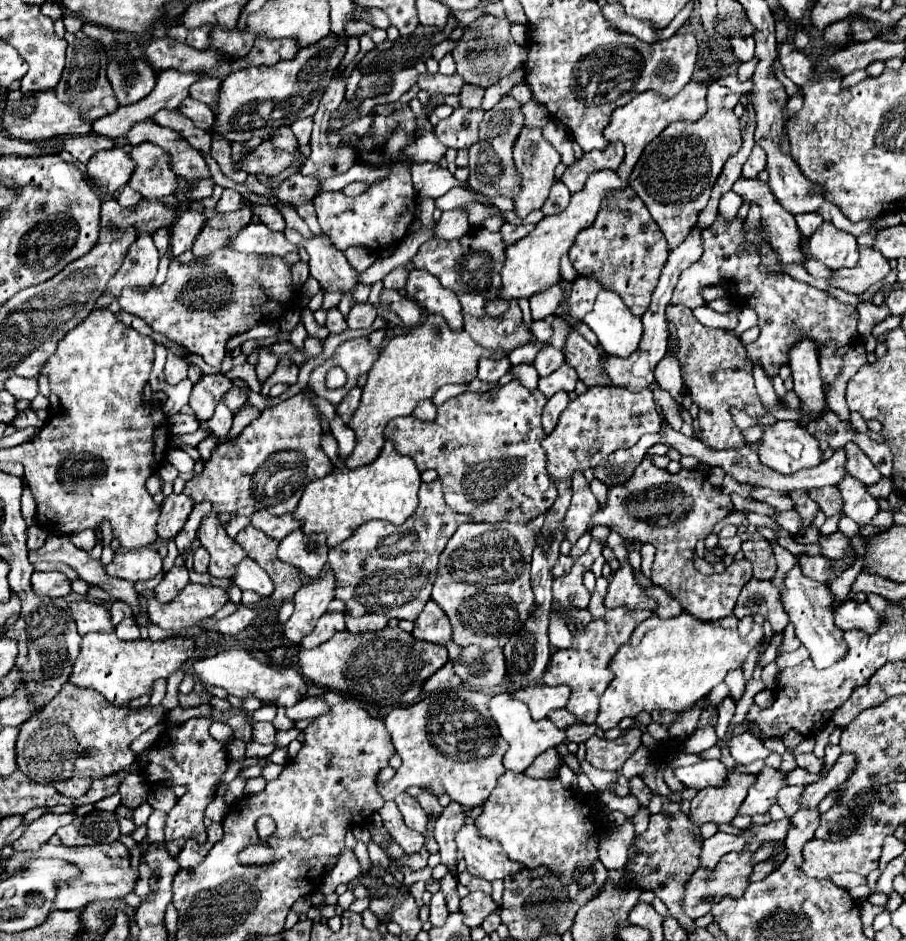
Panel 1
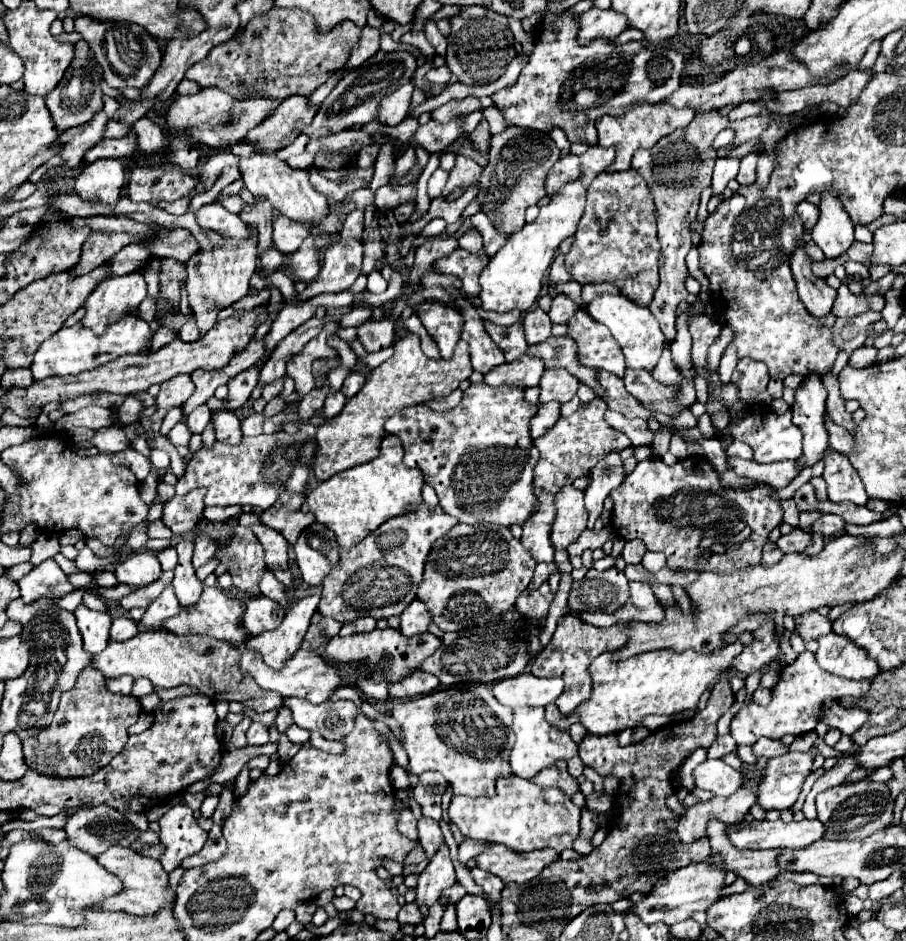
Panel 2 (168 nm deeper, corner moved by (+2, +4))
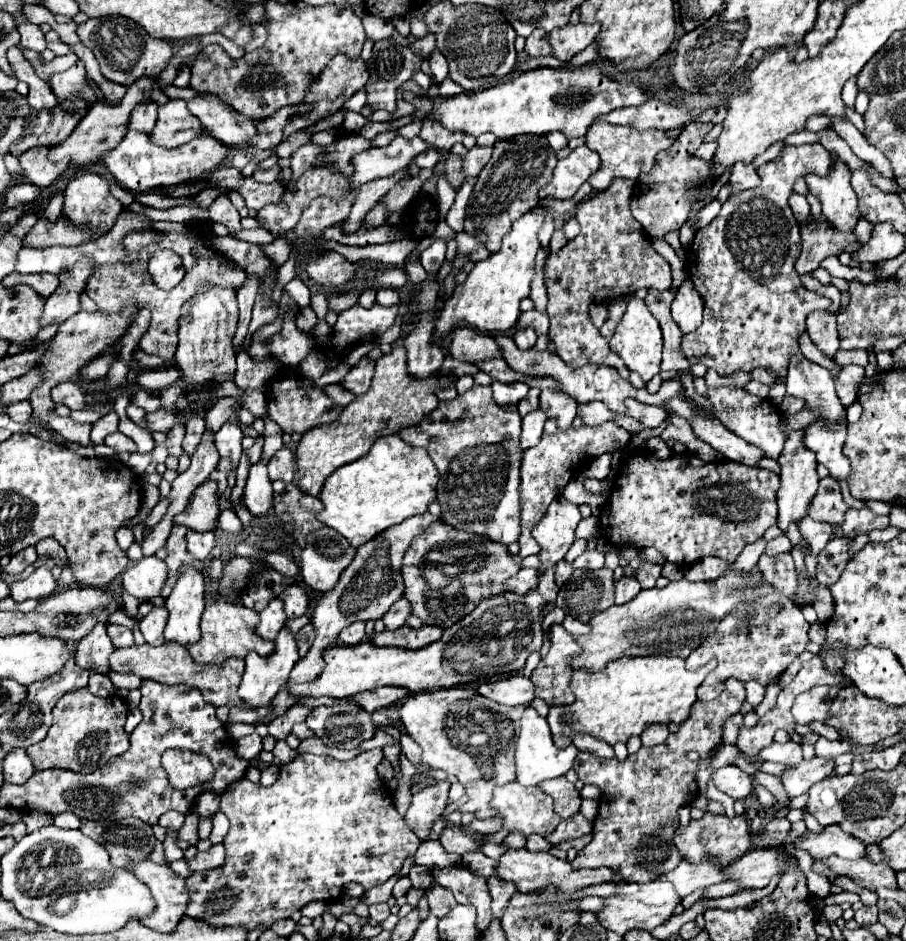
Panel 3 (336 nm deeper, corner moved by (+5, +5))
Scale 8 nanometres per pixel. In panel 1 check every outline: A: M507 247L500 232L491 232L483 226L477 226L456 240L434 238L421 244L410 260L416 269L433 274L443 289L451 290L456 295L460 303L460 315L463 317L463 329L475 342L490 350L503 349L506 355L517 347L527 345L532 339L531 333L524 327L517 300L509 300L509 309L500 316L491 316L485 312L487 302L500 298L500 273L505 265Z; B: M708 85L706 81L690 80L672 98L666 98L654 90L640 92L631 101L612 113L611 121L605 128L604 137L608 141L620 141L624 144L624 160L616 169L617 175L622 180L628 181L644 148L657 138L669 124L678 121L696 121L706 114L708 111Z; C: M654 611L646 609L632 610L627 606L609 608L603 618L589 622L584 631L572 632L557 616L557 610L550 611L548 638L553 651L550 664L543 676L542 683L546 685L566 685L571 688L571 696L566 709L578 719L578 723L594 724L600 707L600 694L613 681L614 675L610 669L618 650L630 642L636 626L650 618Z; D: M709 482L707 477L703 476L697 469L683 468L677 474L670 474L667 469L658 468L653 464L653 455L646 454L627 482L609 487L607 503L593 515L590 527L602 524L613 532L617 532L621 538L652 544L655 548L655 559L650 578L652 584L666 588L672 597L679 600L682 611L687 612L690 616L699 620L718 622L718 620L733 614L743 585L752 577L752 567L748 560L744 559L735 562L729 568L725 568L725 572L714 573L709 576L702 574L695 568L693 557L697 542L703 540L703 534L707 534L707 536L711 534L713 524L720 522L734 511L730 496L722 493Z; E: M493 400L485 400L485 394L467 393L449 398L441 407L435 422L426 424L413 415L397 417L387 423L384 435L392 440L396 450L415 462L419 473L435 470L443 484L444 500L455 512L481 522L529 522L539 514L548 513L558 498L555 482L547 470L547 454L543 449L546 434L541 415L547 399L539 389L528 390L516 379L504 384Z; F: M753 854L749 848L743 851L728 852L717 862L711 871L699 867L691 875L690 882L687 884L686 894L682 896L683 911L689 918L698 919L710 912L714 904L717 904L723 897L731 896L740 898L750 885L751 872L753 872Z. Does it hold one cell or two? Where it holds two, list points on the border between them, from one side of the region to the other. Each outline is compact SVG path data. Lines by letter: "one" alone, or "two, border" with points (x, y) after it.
A: one
B: one
C: two, border (573, 635), (571, 645), (568, 648), (555, 648), (553, 650)
D: one
E: one
F: one

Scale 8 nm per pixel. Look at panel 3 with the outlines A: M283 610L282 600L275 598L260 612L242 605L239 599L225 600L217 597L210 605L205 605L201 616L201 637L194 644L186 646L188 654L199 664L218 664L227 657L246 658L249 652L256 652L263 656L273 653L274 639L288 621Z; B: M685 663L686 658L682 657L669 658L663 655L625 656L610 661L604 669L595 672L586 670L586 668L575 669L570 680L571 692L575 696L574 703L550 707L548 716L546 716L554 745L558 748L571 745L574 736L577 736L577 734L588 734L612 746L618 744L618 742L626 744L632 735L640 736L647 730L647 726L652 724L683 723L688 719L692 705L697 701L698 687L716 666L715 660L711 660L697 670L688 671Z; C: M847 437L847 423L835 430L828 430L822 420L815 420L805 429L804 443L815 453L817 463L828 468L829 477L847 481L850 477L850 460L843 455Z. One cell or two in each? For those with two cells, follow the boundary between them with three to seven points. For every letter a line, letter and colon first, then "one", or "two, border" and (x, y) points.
A: two, border (258, 612), (258, 622), (254, 627), (254, 631), (262, 638), (272, 642)
B: one
C: one

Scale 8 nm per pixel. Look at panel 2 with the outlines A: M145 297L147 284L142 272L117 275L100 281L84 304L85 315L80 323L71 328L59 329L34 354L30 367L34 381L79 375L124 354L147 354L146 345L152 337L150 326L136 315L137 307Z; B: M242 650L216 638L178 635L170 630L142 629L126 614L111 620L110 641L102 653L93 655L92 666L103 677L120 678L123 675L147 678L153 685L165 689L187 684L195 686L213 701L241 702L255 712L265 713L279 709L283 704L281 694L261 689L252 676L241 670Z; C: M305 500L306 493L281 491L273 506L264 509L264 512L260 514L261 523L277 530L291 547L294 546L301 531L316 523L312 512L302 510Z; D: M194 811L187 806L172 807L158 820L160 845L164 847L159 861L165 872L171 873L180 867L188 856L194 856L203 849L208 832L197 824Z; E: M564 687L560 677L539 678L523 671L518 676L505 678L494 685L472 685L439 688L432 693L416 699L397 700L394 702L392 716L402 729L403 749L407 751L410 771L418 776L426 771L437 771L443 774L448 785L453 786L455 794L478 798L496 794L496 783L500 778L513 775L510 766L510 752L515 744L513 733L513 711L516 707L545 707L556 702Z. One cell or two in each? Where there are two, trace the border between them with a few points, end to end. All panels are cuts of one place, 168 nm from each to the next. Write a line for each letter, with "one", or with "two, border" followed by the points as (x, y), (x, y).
A: two, border (135, 313), (124, 315), (99, 336), (80, 323)
B: two, border (142, 629), (128, 640), (110, 641)
C: one
D: one
E: two, border (491, 686), (492, 695), (503, 705), (513, 709)

